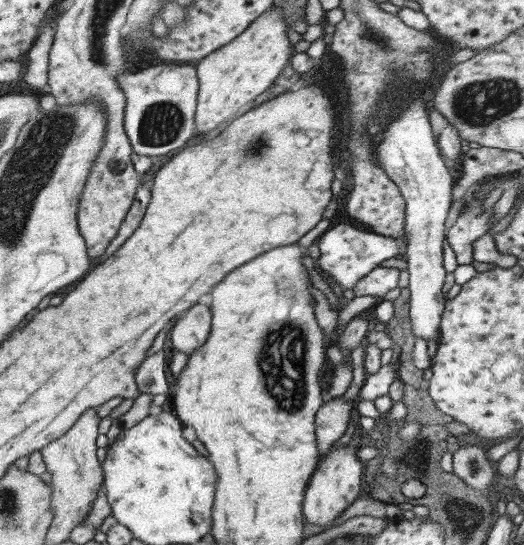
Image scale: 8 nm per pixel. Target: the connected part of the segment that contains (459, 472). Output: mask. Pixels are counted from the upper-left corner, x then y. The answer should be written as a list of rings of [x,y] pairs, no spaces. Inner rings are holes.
[[[460,445],[453,453],[452,473],[476,491],[490,491],[496,471],[487,451],[475,445]]]

